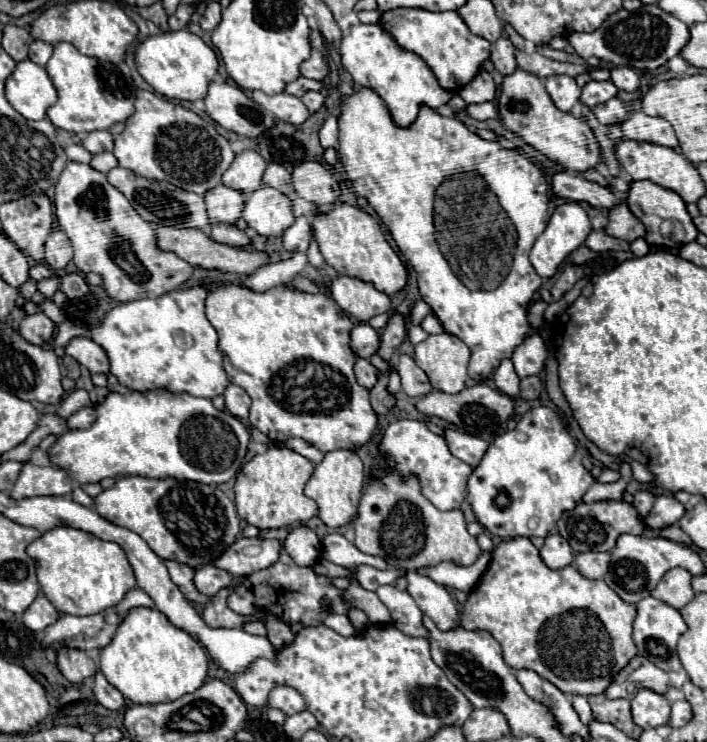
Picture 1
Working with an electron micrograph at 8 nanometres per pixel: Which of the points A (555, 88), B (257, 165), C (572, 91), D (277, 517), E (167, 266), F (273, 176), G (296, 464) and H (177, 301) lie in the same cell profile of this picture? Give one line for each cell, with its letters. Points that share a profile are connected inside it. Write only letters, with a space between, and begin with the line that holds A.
A C
B
D G
E
F
H

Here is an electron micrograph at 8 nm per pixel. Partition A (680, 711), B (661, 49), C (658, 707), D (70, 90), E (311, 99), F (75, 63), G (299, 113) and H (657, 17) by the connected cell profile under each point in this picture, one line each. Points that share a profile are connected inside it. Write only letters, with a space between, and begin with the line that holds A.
A
B H
C
D F
E
G

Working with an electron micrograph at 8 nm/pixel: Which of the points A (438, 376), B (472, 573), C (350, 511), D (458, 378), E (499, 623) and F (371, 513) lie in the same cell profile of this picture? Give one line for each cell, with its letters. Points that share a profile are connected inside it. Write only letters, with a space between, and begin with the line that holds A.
A D
B
C
E
F

